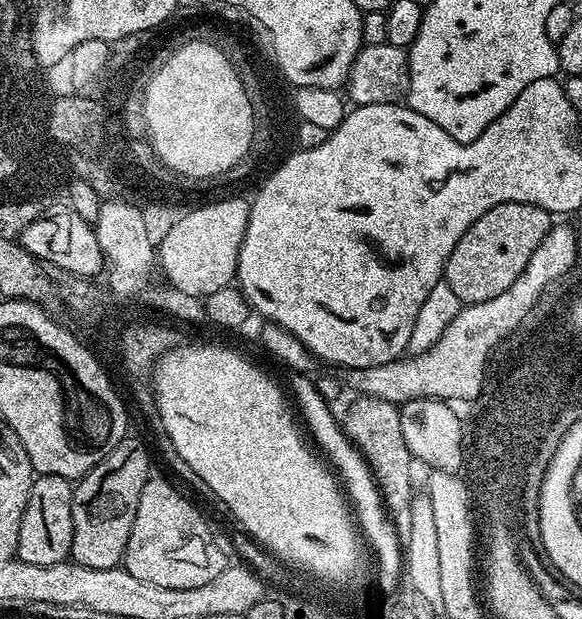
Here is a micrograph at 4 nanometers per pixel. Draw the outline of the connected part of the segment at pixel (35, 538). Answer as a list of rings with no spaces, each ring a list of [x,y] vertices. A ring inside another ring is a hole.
[[[43,474],[33,479],[31,496],[19,524],[19,540],[16,557],[27,564],[59,564],[70,557],[69,549],[73,543],[73,503],[74,483],[63,476]]]

